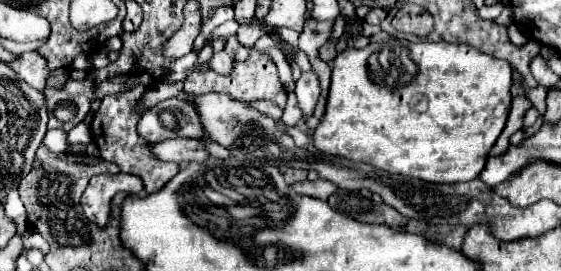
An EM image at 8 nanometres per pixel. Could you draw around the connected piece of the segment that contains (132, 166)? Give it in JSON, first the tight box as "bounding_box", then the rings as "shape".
{"bounding_box":[92,85,178,193],"shape":[[[134,85],[134,87],[130,87],[130,91],[122,91],[122,95],[106,95],[102,99],[100,109],[94,113],[92,133],[94,133],[94,141],[100,149],[100,155],[106,161],[116,163],[120,167],[120,171],[140,177],[144,181],[146,193],[152,193],[152,191],[160,189],[162,185],[166,185],[170,181],[170,177],[174,177],[178,173],[178,165],[158,161],[150,153],[150,145],[136,133],[136,123],[142,117],[142,113],[134,113],[134,109],[136,109],[136,103],[140,101],[144,89],[146,89],[144,85]]]}

